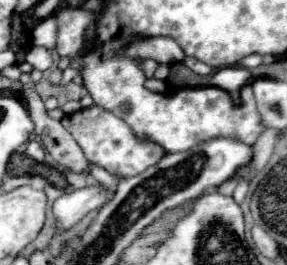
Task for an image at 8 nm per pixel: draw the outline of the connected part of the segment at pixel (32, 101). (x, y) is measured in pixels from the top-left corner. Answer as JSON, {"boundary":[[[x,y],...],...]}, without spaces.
{"boundary":[[[28,86],[18,88],[18,94],[22,96],[22,100],[26,100],[28,112],[36,126],[36,134],[38,134],[40,142],[44,144],[44,148],[50,152],[50,156],[68,170],[86,172],[88,170],[86,156],[82,154],[80,146],[72,138],[72,134],[58,120],[54,120],[46,114],[40,94]]]}

